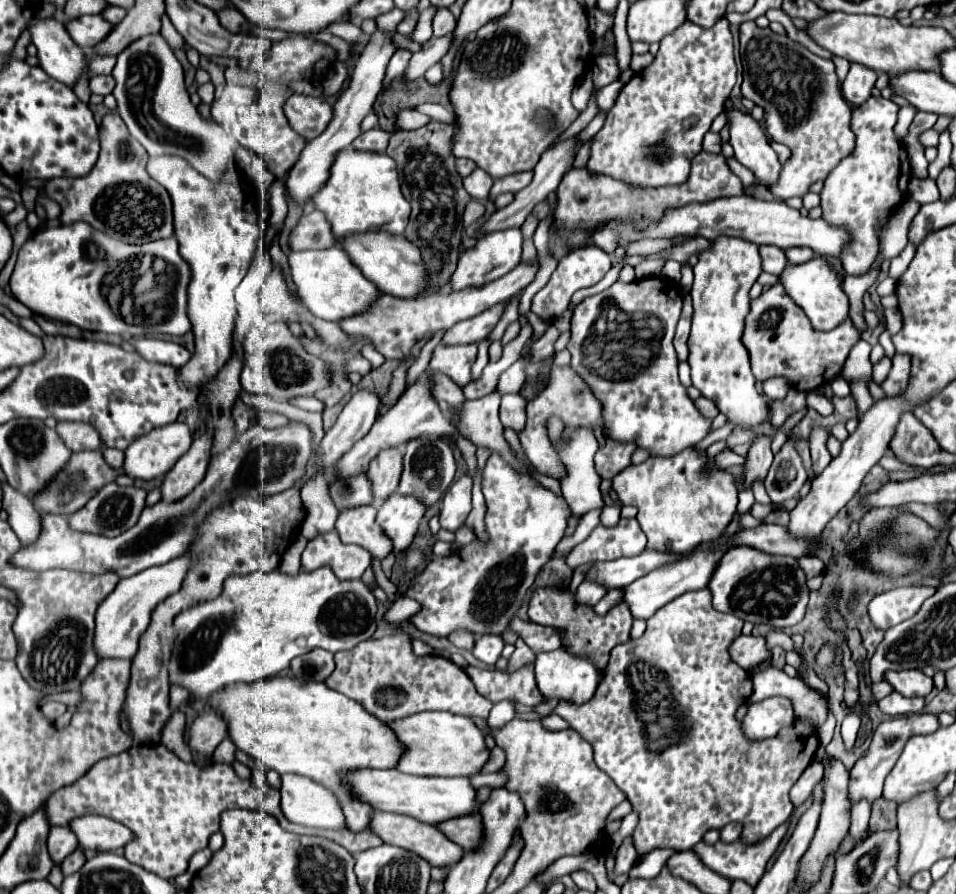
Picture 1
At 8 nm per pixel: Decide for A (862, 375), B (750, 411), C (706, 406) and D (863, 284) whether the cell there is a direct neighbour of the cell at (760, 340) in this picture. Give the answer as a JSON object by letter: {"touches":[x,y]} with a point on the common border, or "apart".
{"A":{"touches":[847,356]},"B":{"touches":[744,345]},"C":"apart","D":{"touches":[855,324]}}

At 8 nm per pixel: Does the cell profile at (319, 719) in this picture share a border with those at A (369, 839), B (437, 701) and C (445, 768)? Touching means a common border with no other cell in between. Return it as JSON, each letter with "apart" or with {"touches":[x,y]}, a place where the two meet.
{"A":{"touches":[354,831]},"B":{"touches":[355,701]},"C":{"touches":[397,741]}}

